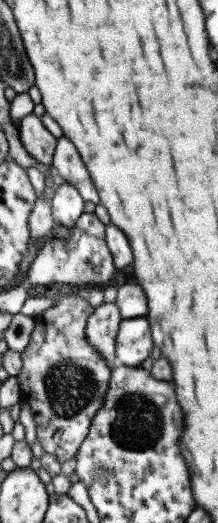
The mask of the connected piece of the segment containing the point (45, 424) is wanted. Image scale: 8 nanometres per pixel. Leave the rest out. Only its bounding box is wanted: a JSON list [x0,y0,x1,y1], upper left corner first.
[16,296,110,463]

